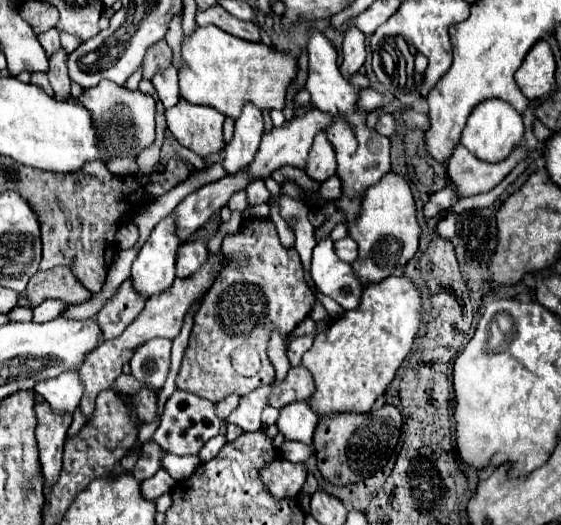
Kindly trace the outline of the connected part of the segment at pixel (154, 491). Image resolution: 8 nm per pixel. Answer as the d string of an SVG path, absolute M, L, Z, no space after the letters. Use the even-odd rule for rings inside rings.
M159 469L153 477L141 481L141 495L143 495L147 501L153 501L153 499L157 499L159 495L169 493L169 491L173 489L173 485L175 485L175 481L169 477L169 473L163 471L163 469Z

